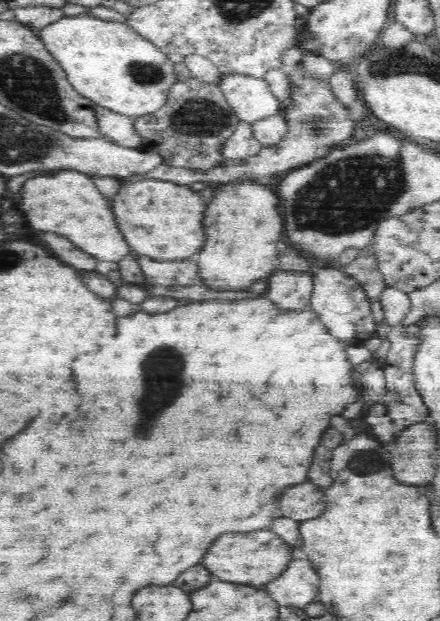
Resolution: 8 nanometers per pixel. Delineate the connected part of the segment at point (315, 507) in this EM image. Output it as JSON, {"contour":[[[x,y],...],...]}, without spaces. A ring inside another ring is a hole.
{"contour":[[[304,482],[285,489],[278,501],[278,509],[284,517],[303,522],[322,514],[322,509],[326,508],[323,496],[322,488]]]}

